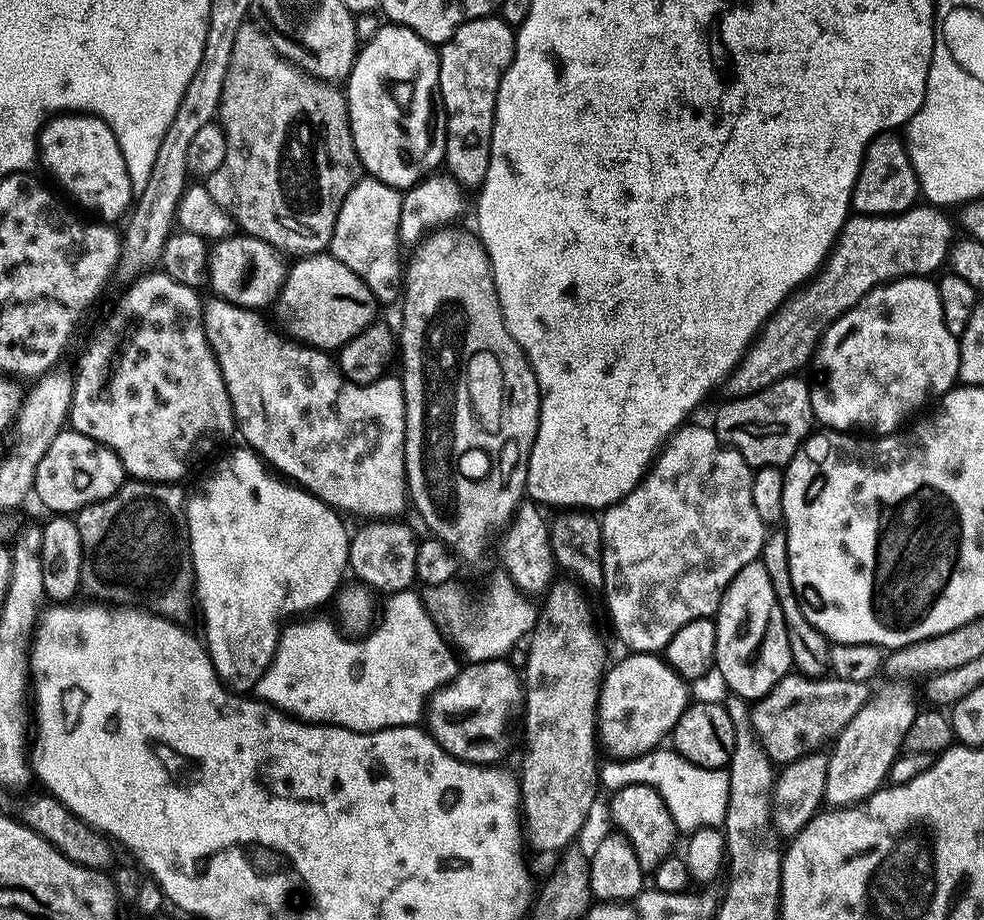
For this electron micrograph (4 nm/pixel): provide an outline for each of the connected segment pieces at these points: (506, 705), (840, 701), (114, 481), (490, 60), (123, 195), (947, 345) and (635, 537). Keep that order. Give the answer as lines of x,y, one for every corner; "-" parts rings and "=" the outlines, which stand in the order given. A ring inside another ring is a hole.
507,659
503,660
487,660
486,662
478,662
477,664
468,664
467,666
461,667
457,671
456,677
453,678
444,687
437,690
435,695
432,696
428,703
426,709
426,728
427,731
432,735
432,737
440,743
442,750
446,750
454,758
459,760
464,760
467,764
483,764
485,766
496,766
501,763
500,759
508,752
508,727
512,724
512,715
519,713
521,711
522,705
524,703
524,686
522,683
522,676
519,671
516,672
514,669
508,665
509,661
=
803,674
783,676
773,686
763,700
755,705
752,724
755,735
761,737
764,749
770,759
783,766
803,756
823,749
823,744
835,741
836,737
866,706
870,698
868,684
835,678
813,678
-
828,740
828,741
827,741
=
65,430
58,434
58,438
54,438
54,442
50,442
50,450
46,450
46,454
42,454
42,462
38,462
38,470
32,486
35,499
40,499
49,508
49,513
75,514
81,508
85,508
87,504
110,498
110,494
114,494
123,486
125,479
124,463
112,449
86,434
=
499,15
468,20
451,40
439,45
439,103
447,119
443,167
468,190
479,189
490,166
490,146
496,117
496,99
504,72
516,57
516,32
=
56,114
40,129
38,160
44,168
81,204
97,212
104,222
116,222
134,203
134,186
126,174
122,150
110,126
91,114
=
904,276
901,280
889,280
888,283
880,284
874,290
870,290
870,294
866,294
851,310
842,314
842,318
838,318
829,326
826,334
820,339
820,345
816,347
814,367
811,369
813,372
812,376
810,375
812,415
819,423
820,420
824,423
821,425
825,429
846,433
859,430
864,434
886,436
897,431
909,419
907,416
911,412
918,411
931,396
939,398
954,387
960,375
960,342
957,336
950,334
950,330
946,330
946,322
942,318
942,302
938,298
936,285
935,279
923,276
=
685,423
669,436
668,443
661,448
660,455
652,461
652,467
648,469
640,485
630,490
630,494
622,497
618,503
603,509
602,519
599,521
603,544
601,550
601,566
604,575
602,595
608,603
608,616
612,619
612,628
616,631
617,638
632,652
663,653
667,649
670,638
674,638
674,634
678,634
678,630
682,630
686,622
715,617
720,608
720,596
730,586
734,574
738,574
742,566
757,560
764,545
766,525
762,522
762,518
758,518
758,509
754,506
753,468
744,461
742,454
738,454
738,450
729,448
723,440
719,440
711,427
703,428
700,424
692,423

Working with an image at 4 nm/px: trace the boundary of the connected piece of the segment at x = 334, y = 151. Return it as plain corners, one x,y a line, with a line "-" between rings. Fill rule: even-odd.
245,22
238,30
238,34
234,34
234,54
230,54
230,70
226,70
226,82
222,86
218,113
218,123
226,138
226,158
222,158
222,166
218,166
218,170
214,170
214,174
206,178
208,194
243,235
258,238
281,254
297,252
295,255
301,258
313,253
323,253
334,234
334,222
338,222
338,210
342,210
342,202
346,202
346,194
350,194
350,190
354,190
356,183
362,179
360,159
356,153
348,117
348,97
341,89
340,92
336,89
339,87
333,81
312,76
311,73
288,60
276,49
267,31
259,23
256,23
257,25
252,23

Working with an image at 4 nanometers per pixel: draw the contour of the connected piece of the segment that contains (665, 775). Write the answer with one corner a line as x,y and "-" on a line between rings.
655,748
641,756
616,758
601,765
599,781
613,792
626,785
648,785
657,790
680,834
691,834
702,827
720,828
730,806
730,778
722,768
703,768
672,748

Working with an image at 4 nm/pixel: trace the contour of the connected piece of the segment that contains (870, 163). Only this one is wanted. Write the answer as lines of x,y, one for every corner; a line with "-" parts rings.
881,135
864,149
862,166
852,187
852,208
859,215
894,216
907,212
920,196
920,182
908,157
907,147
892,136
895,135

